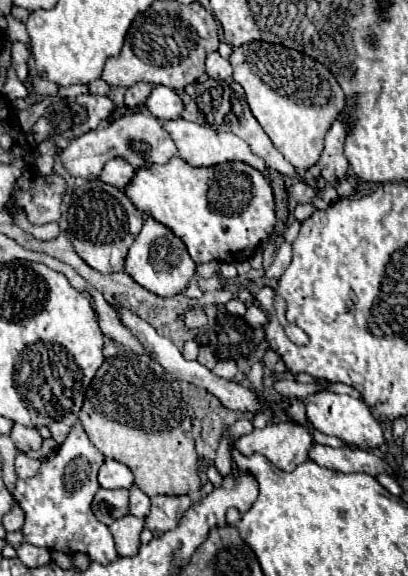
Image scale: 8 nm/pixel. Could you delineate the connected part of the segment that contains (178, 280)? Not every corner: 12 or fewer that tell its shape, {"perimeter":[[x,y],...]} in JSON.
{"perimeter":[[152,216],[126,256],[146,290],[174,296],[196,272],[184,242]]}

